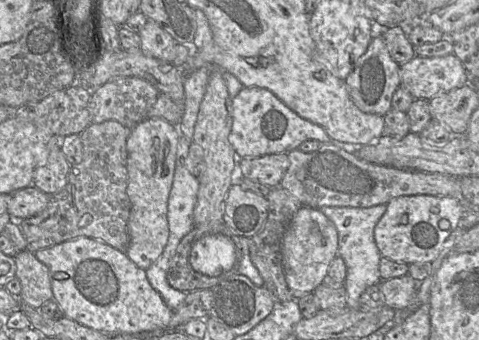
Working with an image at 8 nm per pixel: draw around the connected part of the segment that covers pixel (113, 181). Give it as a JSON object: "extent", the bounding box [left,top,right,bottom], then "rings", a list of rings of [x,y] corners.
{"extent":[17,120,131,253],"rings":[[[106,120],[101,123],[90,123],[79,134],[82,157],[78,163],[70,166],[65,187],[60,192],[49,195],[49,202],[41,213],[17,221],[27,242],[26,250],[35,253],[40,249],[49,248],[77,237],[88,237],[126,253],[129,245],[128,220],[130,216],[130,201],[126,193],[126,142],[130,131],[131,129],[117,121]]]}

